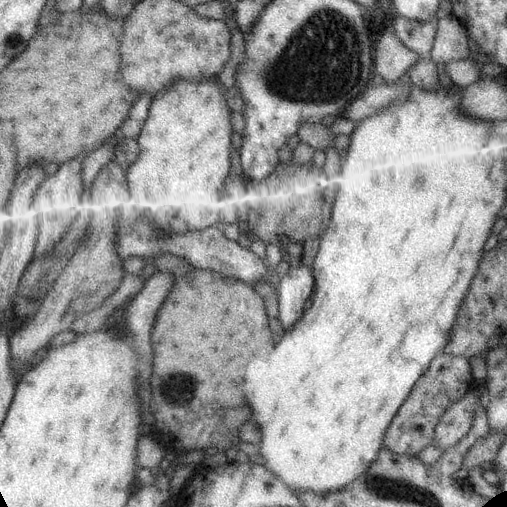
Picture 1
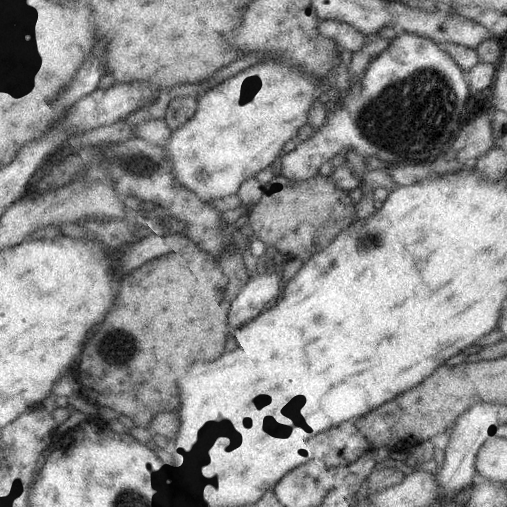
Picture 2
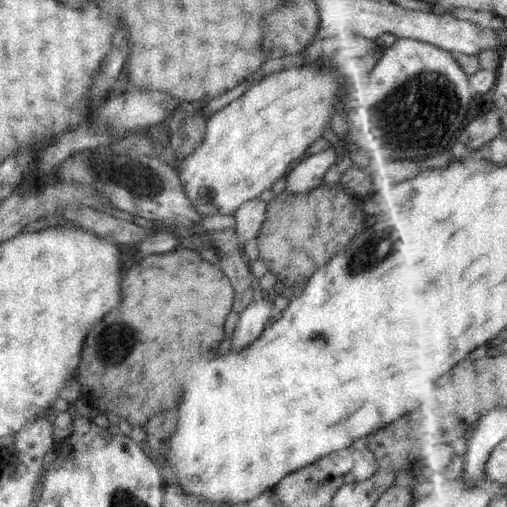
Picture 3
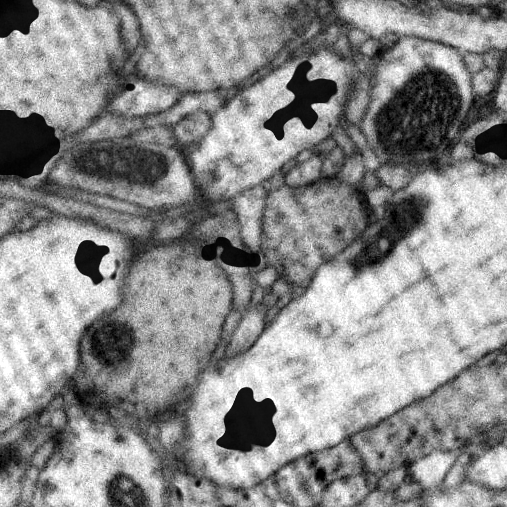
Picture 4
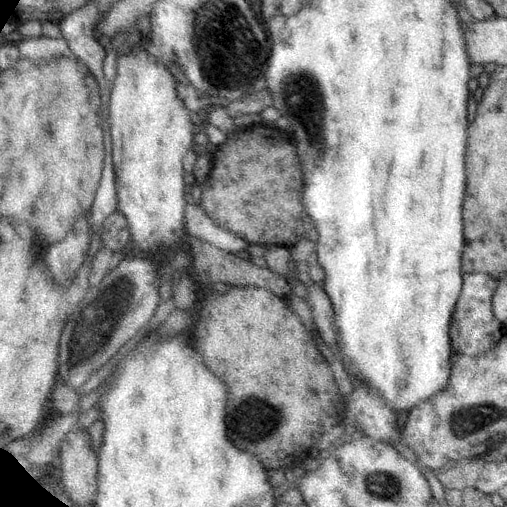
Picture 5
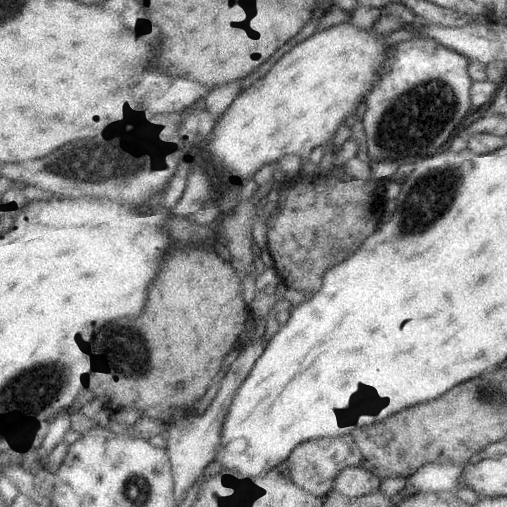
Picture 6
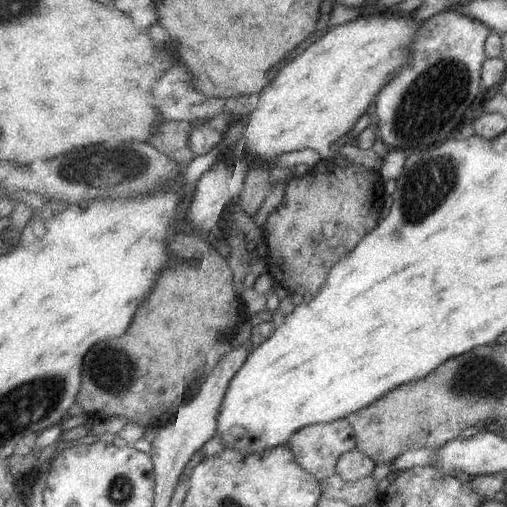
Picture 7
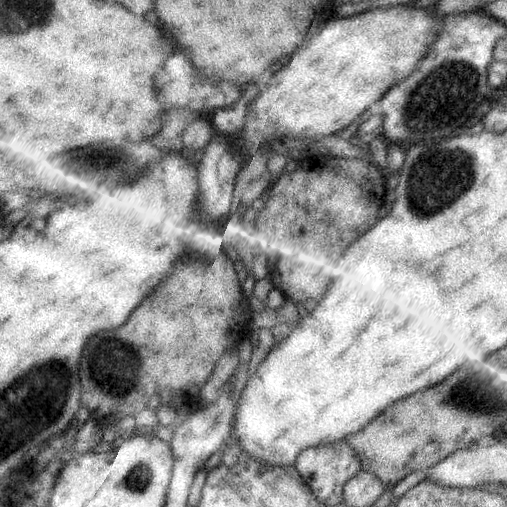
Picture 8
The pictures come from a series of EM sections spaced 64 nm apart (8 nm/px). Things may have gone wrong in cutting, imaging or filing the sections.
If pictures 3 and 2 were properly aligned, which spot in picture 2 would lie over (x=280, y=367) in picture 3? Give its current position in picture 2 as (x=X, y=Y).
(x=275, y=349)

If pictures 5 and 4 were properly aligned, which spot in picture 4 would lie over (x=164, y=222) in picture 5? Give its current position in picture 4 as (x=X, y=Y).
(x=234, y=170)

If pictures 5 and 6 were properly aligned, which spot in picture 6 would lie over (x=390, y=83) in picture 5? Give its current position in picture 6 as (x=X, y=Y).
(x=480, y=275)

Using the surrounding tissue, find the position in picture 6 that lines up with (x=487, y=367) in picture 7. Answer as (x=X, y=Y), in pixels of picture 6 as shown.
(x=497, y=389)

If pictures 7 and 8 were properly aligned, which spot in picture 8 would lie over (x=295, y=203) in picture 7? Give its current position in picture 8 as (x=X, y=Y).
(x=283, y=200)

